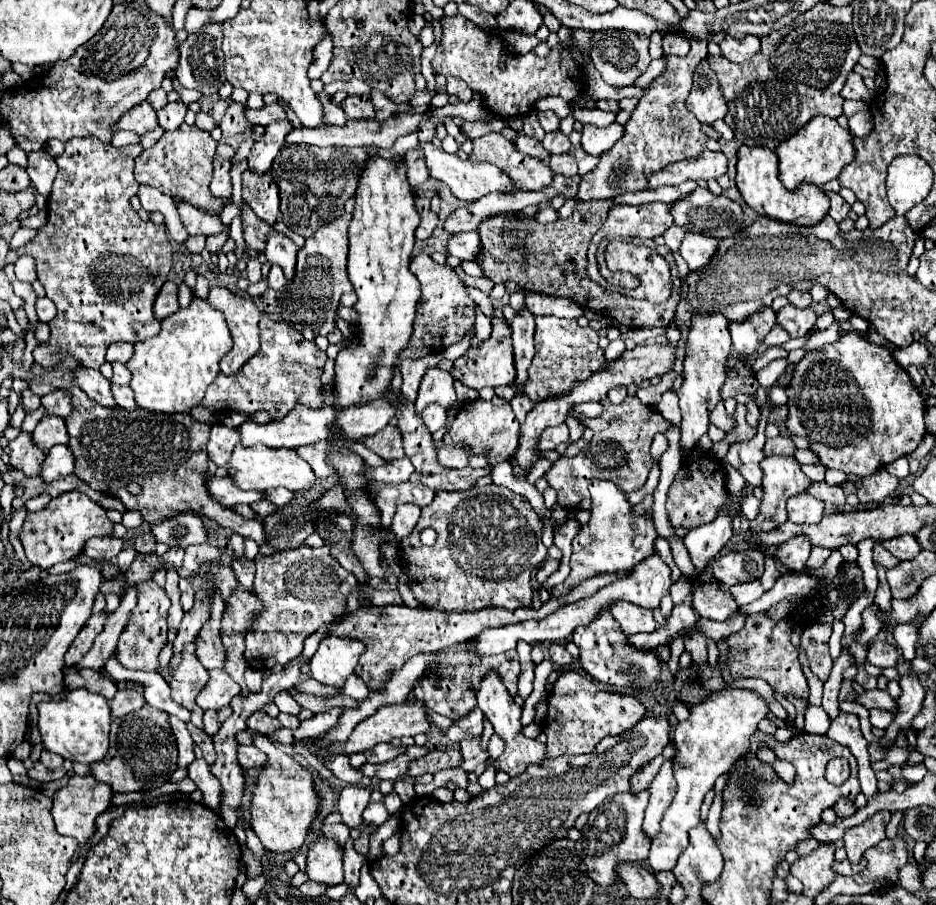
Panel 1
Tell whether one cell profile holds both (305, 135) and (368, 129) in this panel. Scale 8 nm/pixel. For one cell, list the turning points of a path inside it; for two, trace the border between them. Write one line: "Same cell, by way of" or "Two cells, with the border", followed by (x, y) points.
Same cell, by way of (337, 139)

